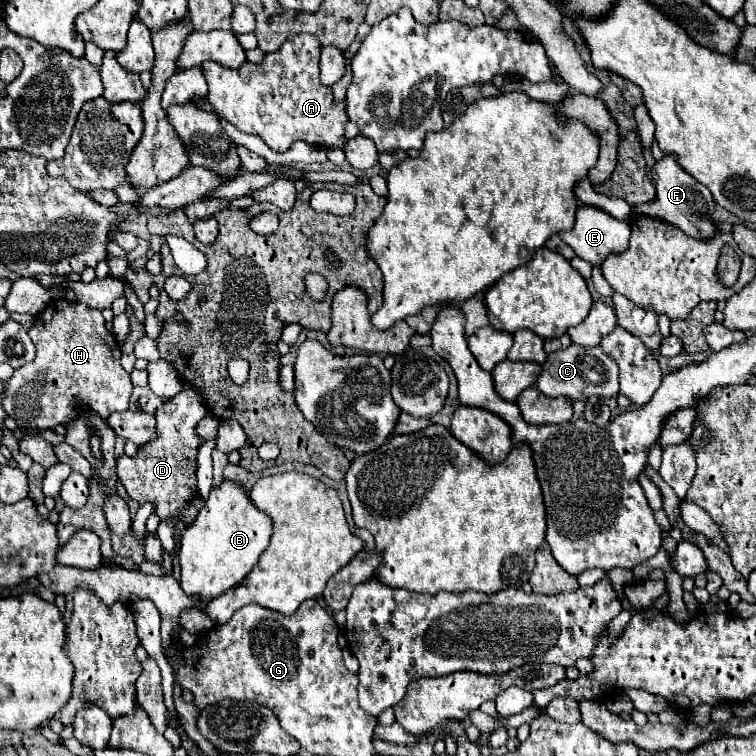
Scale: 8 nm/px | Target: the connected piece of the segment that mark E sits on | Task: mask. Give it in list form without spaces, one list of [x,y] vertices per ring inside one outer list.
[[[580,204],[576,212],[576,224],[568,232],[558,232],[558,236],[574,250],[576,256],[584,258],[590,264],[600,264],[612,252],[624,252],[630,238],[630,224],[626,220],[616,220],[604,210],[588,204]]]

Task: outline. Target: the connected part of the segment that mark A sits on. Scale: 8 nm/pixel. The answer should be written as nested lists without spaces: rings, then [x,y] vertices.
[[[296,34],[290,36],[290,40],[286,40],[286,44],[278,48],[278,52],[266,54],[262,64],[252,64],[246,60],[240,68],[224,68],[222,64],[208,60],[206,64],[202,64],[208,82],[206,100],[218,116],[232,122],[244,134],[260,136],[274,152],[286,152],[298,140],[324,148],[344,148],[348,142],[344,136],[344,128],[350,122],[346,114],[346,102],[336,102],[332,96],[332,88],[320,82],[320,54],[321,46],[315,36]]]

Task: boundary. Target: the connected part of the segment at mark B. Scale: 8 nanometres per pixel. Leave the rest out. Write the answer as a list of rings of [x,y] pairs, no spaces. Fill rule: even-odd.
[[[222,480],[222,484],[218,486],[218,488],[212,488],[210,490],[210,494],[208,494],[208,498],[204,500],[204,506],[202,506],[202,510],[198,512],[198,516],[196,516],[196,520],[186,528],[186,532],[182,534],[182,540],[180,540],[180,550],[178,550],[178,560],[180,560],[180,568],[182,568],[182,576],[180,576],[180,586],[182,586],[182,590],[186,592],[186,594],[200,594],[202,596],[202,604],[200,604],[200,608],[204,606],[204,602],[208,602],[210,598],[214,598],[214,596],[220,596],[220,594],[224,594],[228,588],[232,588],[232,586],[236,586],[236,584],[240,584],[242,582],[242,578],[254,568],[254,564],[258,562],[258,556],[264,552],[264,548],[270,544],[270,536],[272,536],[272,518],[270,516],[266,516],[266,512],[262,512],[260,508],[256,508],[254,504],[252,504],[252,500],[250,500],[250,496],[248,496],[248,492],[246,492],[246,488],[242,486],[242,484],[238,484],[238,482],[234,482],[234,480]]]

